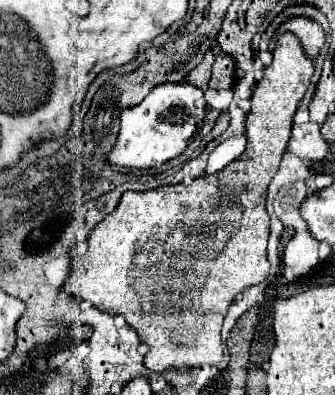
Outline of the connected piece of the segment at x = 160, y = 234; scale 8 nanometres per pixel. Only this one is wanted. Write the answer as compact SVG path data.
M293 33L279 35L273 49L273 63L263 71L263 79L257 83L251 97L245 153L221 171L197 177L189 185L177 183L149 191L125 191L115 211L89 233L89 249L73 263L73 273L65 281L65 289L77 299L93 303L97 309L111 309L111 313L123 315L139 333L139 339L149 345L149 353L145 355L147 369L163 373L177 367L221 363L221 323L233 297L247 285L261 283L271 269L267 261L267 185L277 173L279 161L287 149L293 115L309 87L313 69L315 61L303 51L299 37Z

